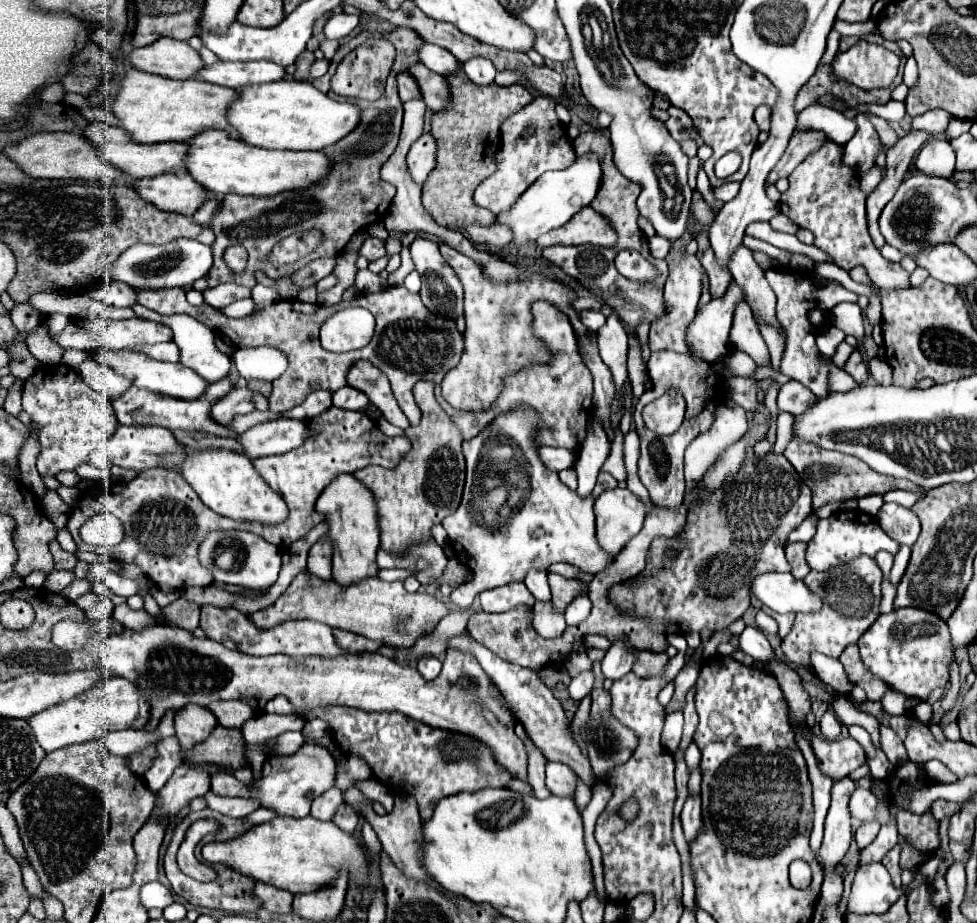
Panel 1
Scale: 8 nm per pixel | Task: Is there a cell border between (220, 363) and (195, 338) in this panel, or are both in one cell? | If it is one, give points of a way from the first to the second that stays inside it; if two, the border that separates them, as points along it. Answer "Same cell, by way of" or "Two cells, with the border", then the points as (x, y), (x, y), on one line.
Same cell, by way of (207, 352)

